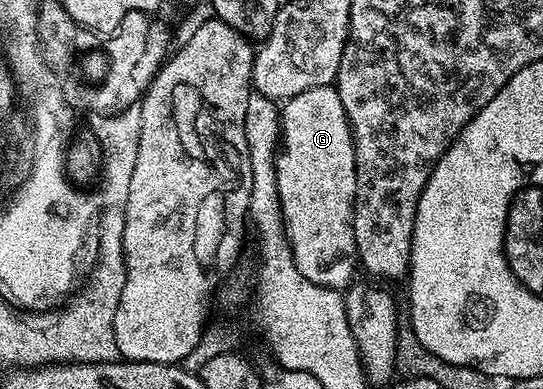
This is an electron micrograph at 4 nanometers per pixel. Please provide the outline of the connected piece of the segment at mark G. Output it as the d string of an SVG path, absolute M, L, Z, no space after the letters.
M335 87L311 88L283 101L280 143L274 159L284 233L288 235L288 245L292 247L292 257L298 270L302 270L307 280L321 284L323 288L347 289L353 283L352 275L358 272L352 229L352 211L356 201L356 142Z

